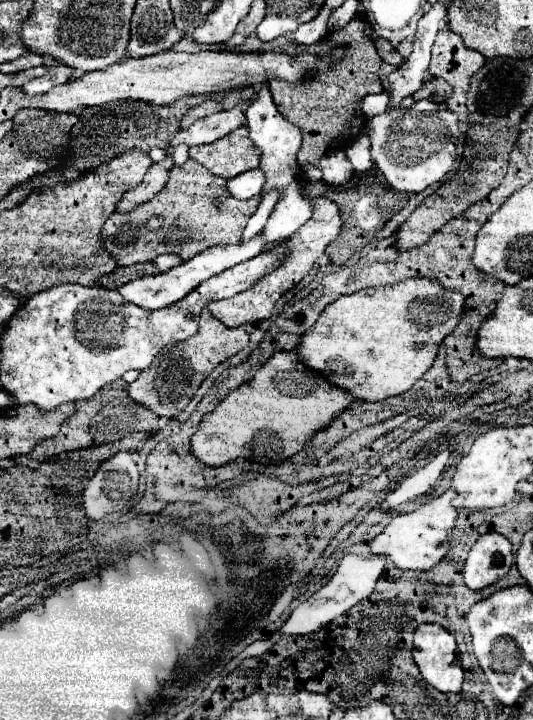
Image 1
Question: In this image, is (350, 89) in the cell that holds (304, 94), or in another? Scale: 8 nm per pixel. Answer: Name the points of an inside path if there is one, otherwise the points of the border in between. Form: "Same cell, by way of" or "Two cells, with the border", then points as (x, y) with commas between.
Same cell, by way of (328, 105)

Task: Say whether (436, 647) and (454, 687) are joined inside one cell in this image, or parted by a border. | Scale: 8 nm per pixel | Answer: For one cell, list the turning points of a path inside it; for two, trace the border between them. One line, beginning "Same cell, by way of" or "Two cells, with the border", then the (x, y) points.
Same cell, by way of (440, 669)

